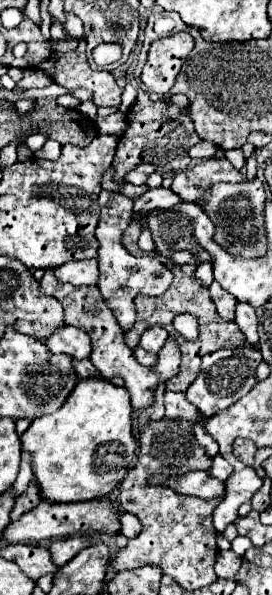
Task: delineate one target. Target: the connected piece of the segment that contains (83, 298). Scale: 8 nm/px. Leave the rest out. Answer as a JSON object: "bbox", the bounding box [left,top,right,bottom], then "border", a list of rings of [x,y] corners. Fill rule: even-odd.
{"bbox":[39,270,179,414],"border":[[[45,270],[45,276],[39,282],[39,290],[43,294],[49,294],[53,298],[57,298],[63,304],[65,310],[65,324],[69,326],[77,326],[81,330],[85,330],[91,336],[91,364],[101,372],[103,378],[111,380],[113,376],[121,376],[125,380],[125,388],[131,394],[131,408],[133,414],[141,414],[145,408],[149,408],[155,400],[155,390],[161,382],[167,382],[167,378],[177,374],[179,368],[179,346],[173,338],[169,338],[169,342],[163,346],[163,350],[159,350],[159,358],[157,364],[147,368],[143,364],[137,362],[137,358],[133,356],[133,350],[125,346],[123,340],[123,330],[119,326],[119,322],[115,320],[115,314],[111,310],[107,310],[107,304],[103,300],[103,296],[99,294],[99,288],[95,286],[73,286],[73,284],[59,284],[59,280],[51,274],[51,270]]]}

